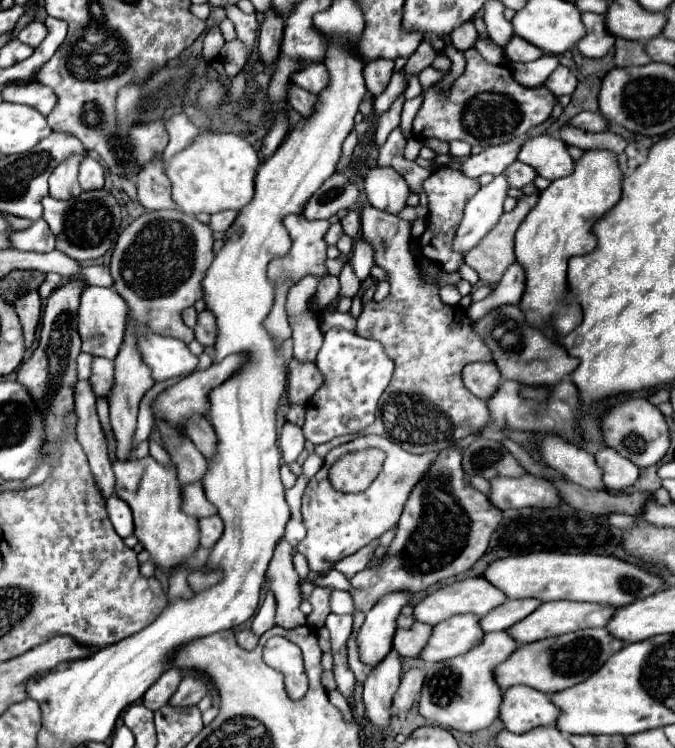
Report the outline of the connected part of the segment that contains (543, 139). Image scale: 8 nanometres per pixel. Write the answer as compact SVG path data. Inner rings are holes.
M549 134L527 138L517 160L533 166L535 172L547 180L563 178L575 168L575 162L569 156L563 140Z

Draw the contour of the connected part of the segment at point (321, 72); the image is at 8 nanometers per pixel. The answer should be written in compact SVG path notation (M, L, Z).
M317 62L305 64L301 70L291 74L291 80L313 94L319 94L327 86L327 70L323 64Z

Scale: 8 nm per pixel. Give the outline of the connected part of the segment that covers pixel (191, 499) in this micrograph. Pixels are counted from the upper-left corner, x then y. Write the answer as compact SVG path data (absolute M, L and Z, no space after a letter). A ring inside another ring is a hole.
M191 482L183 488L183 510L187 514L195 514L197 518L217 514L217 508L205 498L201 482Z

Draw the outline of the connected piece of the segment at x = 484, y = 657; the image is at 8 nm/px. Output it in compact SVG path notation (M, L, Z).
M491 632L483 638L479 648L473 648L473 652L457 656L449 662L431 664L427 668L425 684L421 690L419 714L437 726L453 728L459 732L477 732L491 726L499 716L499 706L503 700L503 690L499 688L493 672L517 648L519 642L515 642L507 632Z

